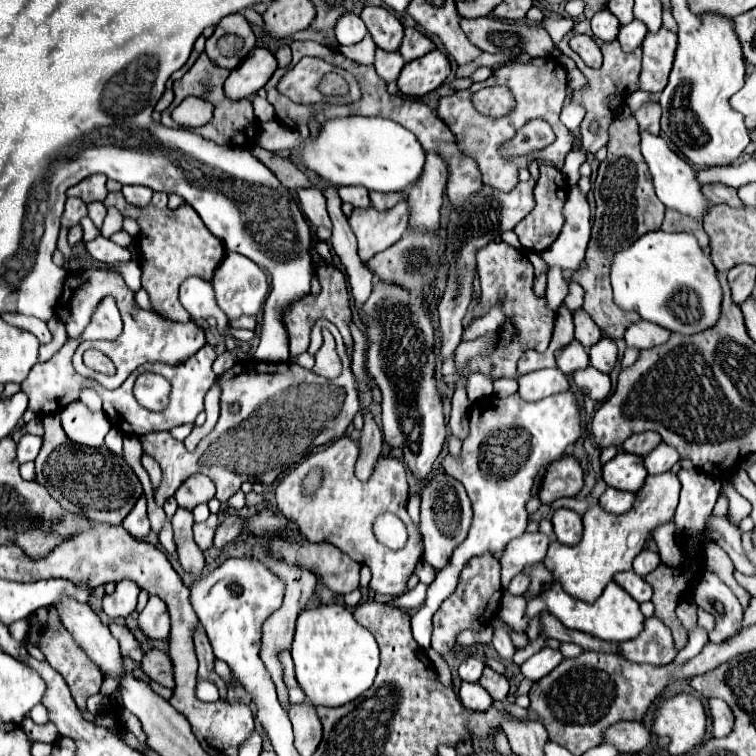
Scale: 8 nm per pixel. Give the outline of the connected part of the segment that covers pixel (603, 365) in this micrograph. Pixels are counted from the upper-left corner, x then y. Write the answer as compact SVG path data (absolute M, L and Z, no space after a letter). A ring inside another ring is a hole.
M603 337L599 343L595 343L589 349L589 361L591 365L601 373L611 373L617 361L617 345L609 337Z

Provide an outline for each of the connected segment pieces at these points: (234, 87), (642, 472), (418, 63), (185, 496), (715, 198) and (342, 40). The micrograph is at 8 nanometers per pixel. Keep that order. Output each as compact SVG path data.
M255 47L251 55L231 71L225 81L225 93L231 99L243 99L255 95L277 69L277 59L265 47Z
M619 451L611 461L603 465L603 481L621 491L637 493L647 477L647 469L643 467L643 459L633 453Z
M435 49L419 59L409 61L403 67L397 79L397 85L399 85L399 91L409 97L423 97L429 91L443 85L449 71L451 71L449 59Z
M205 475L189 477L175 493L179 507L185 507L185 509L193 509L197 503L207 503L213 497L215 497L215 485Z
M711 183L703 185L703 195L715 205L715 203L727 203L731 207L741 207L741 199L737 197L737 189L727 187L723 183Z
M347 13L335 25L335 37L339 45L355 45L365 35L367 35L367 29L365 29L365 23L359 19L359 15Z

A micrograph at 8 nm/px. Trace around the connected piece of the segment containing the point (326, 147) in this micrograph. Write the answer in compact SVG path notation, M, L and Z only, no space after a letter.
M335 117L327 119L317 137L303 139L297 129L289 129L279 121L259 123L257 145L267 151L291 151L297 153L299 165L317 173L333 187L361 185L369 191L403 191L413 185L425 163L425 151L411 131L391 119L379 117Z

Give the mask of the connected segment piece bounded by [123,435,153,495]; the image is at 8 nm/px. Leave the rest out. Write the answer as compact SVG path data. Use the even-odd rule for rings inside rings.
M124 435L123 458L138 476L145 494L153 494L153 486L150 477L145 469L142 469L141 456L143 450L141 443L135 435Z

